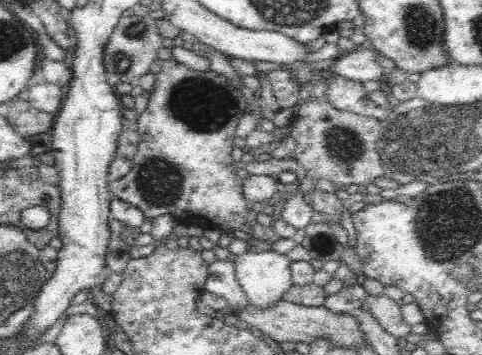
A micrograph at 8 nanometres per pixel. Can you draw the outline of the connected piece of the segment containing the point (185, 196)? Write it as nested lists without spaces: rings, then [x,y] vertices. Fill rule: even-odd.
[[[155,60],[149,69],[149,73],[155,75],[155,82],[153,85],[153,92],[147,97],[148,106],[147,109],[141,114],[138,120],[138,130],[136,131],[139,134],[139,149],[137,155],[134,157],[132,161],[131,171],[123,177],[123,179],[118,179],[111,183],[112,191],[114,192],[114,197],[123,200],[123,202],[128,203],[131,206],[137,207],[143,211],[143,214],[147,218],[157,218],[164,214],[169,214],[176,218],[180,223],[185,223],[189,226],[201,226],[203,229],[205,228],[227,228],[231,230],[241,230],[245,232],[251,238],[258,238],[260,240],[264,240],[268,243],[273,243],[277,236],[274,233],[272,227],[263,227],[256,221],[257,215],[262,213],[263,209],[268,206],[280,206],[284,201],[286,201],[292,194],[298,194],[299,184],[306,177],[306,169],[291,156],[286,158],[271,158],[267,161],[258,161],[257,159],[248,159],[242,163],[241,166],[237,166],[232,160],[231,151],[234,147],[234,139],[235,139],[235,131],[237,131],[237,125],[239,125],[240,119],[246,115],[245,110],[247,109],[247,100],[245,99],[245,95],[242,93],[241,89],[238,88],[228,80],[222,74],[214,72],[213,70],[206,71],[198,71],[193,70],[187,67],[185,64],[181,64],[176,62],[175,60]],[[285,171],[289,171],[289,173],[293,173],[296,175],[296,179],[293,183],[283,184],[279,181],[279,175],[281,173],[285,173]],[[243,174],[249,175],[267,175],[267,177],[271,177],[271,179],[275,180],[276,187],[275,193],[269,199],[263,199],[263,201],[251,201],[245,197],[244,191],[242,191],[242,180]]]

